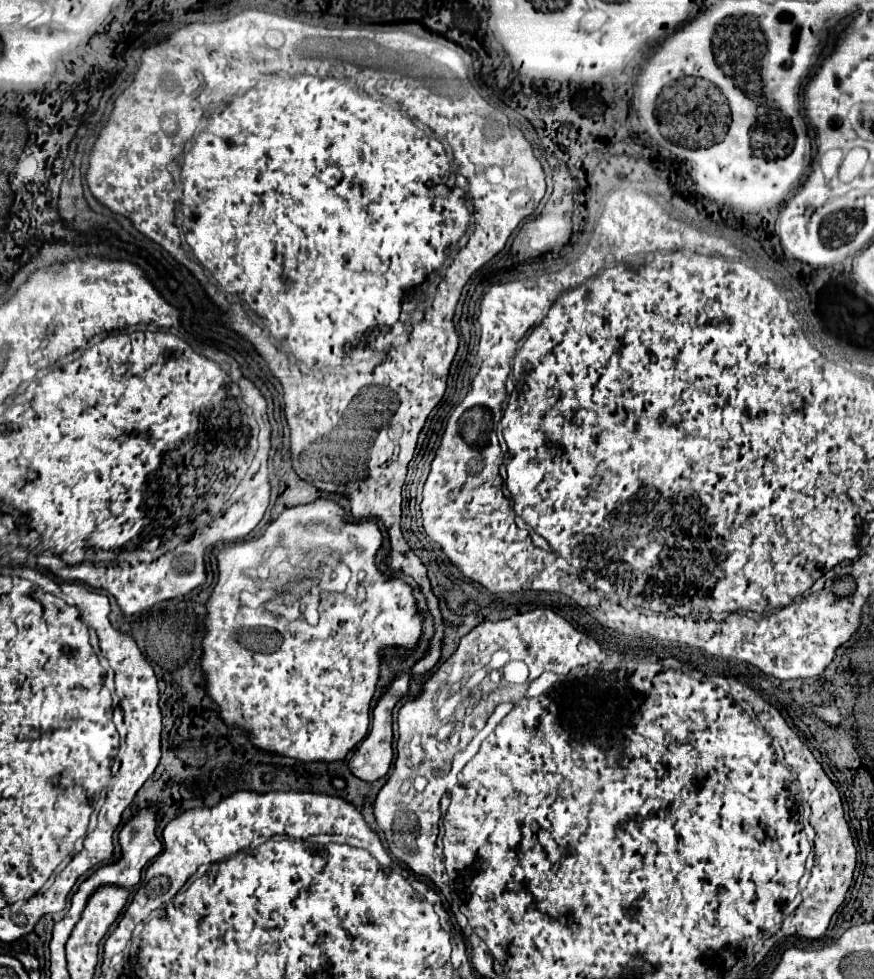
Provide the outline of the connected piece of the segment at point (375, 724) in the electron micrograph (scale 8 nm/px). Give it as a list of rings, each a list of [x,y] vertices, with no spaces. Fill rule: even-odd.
[[[400,671],[388,685],[388,689],[380,695],[376,707],[374,707],[374,719],[372,719],[372,727],[370,727],[370,733],[368,737],[360,743],[360,747],[354,751],[354,755],[350,757],[348,761],[348,767],[350,771],[364,779],[364,781],[376,781],[380,777],[384,777],[390,769],[390,763],[392,763],[392,709],[394,705],[400,701],[400,697],[406,695],[408,691],[408,681],[410,681],[410,673],[408,671]]]

